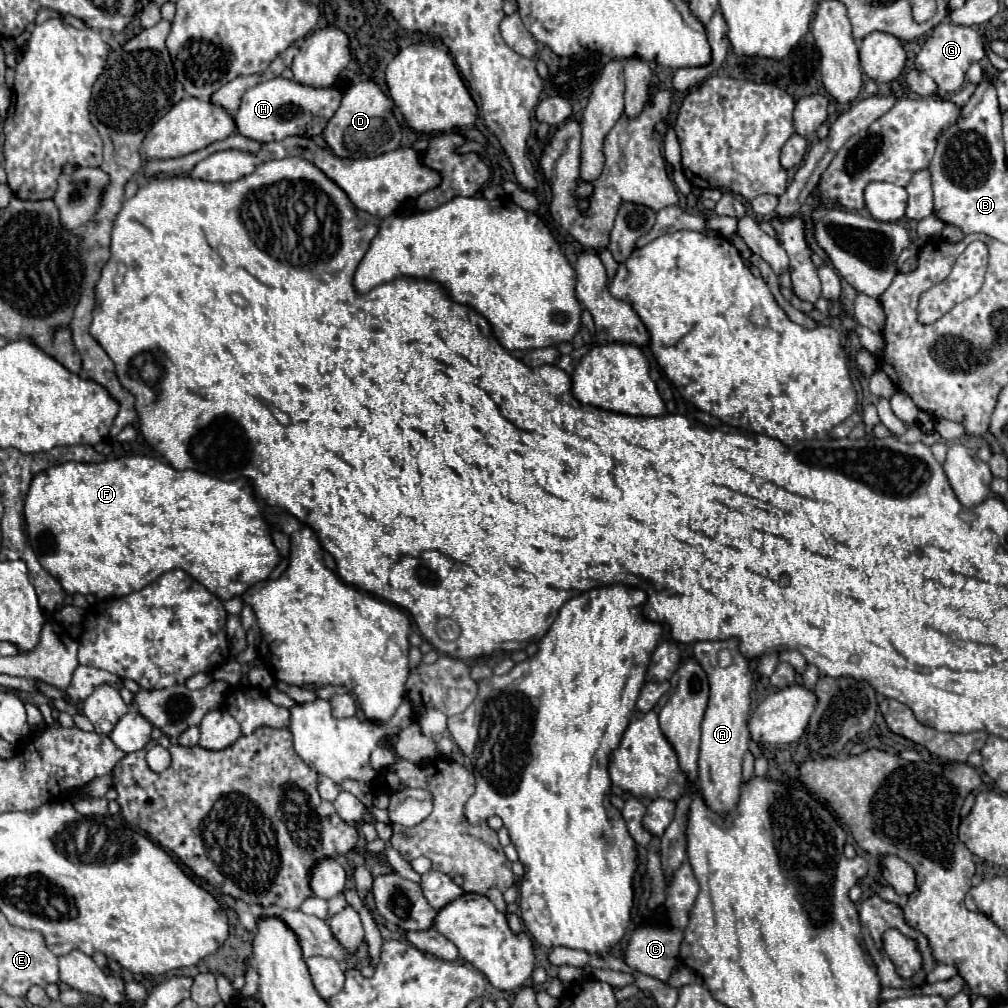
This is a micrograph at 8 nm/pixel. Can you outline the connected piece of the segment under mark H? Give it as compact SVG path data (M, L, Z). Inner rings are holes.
M286 78L260 82L254 88L246 90L246 94L242 96L242 104L234 116L236 130L238 134L256 142L274 142L284 140L286 136L316 136L322 132L322 124L326 126L326 122L336 112L340 98L342 92L338 88L306 88Z

